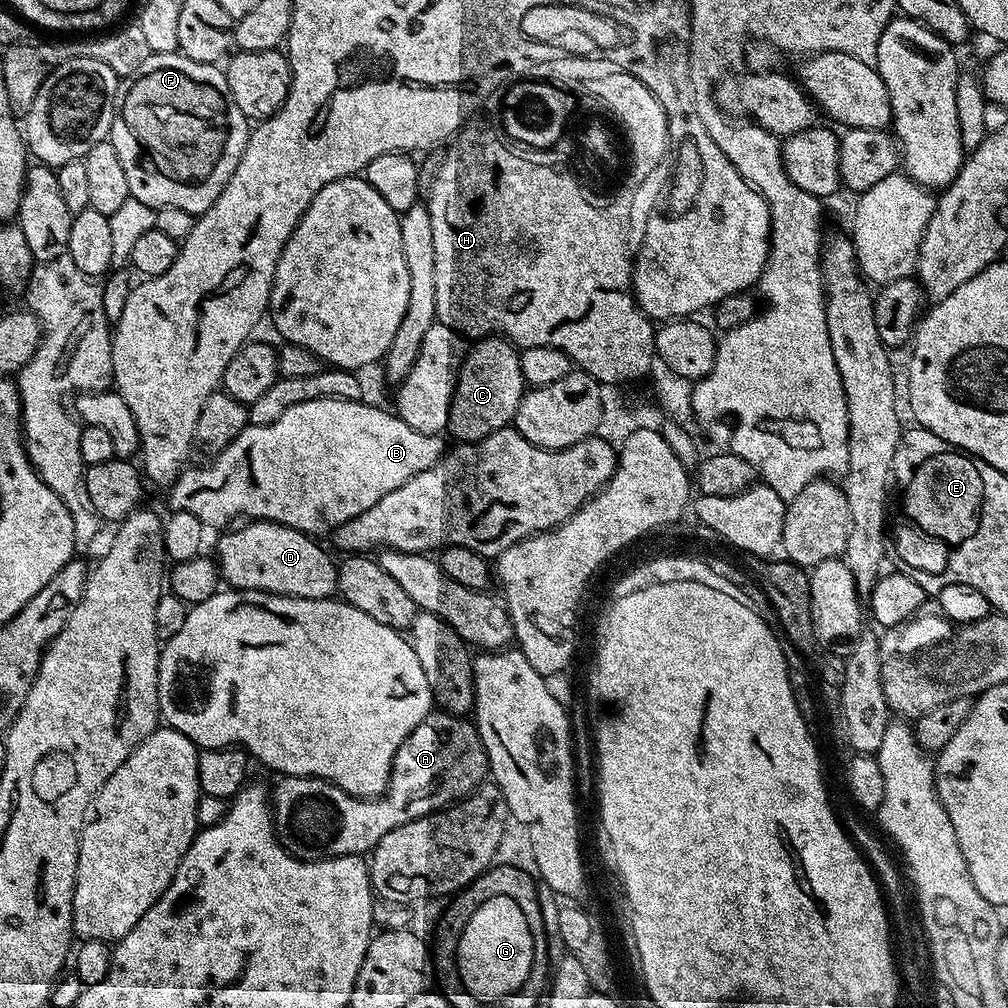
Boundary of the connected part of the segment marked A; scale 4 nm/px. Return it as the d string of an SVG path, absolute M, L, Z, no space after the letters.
M437 711L429 714L398 746L392 759L392 773L388 775L387 793L379 798L365 798L346 794L330 780L319 780L316 776L284 776L270 792L270 803L274 813L276 839L280 847L300 860L326 860L333 856L359 856L371 853L376 844L390 830L411 820L441 811L453 802L471 796L489 779L486 750L480 741L475 723L464 716Z

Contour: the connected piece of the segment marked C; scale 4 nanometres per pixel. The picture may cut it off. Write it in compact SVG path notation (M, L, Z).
M480 338L467 349L464 364L460 367L460 377L452 395L452 405L448 415L449 433L453 432L460 442L475 442L494 434L499 428L509 427L515 421L518 402L526 391L524 375L520 369L520 352L503 338Z

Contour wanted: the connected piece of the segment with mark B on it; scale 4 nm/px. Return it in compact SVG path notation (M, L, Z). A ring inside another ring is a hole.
M315 400L290 406L278 422L270 426L257 424L246 427L226 450L219 452L209 468L185 467L171 485L172 497L168 508L174 512L194 514L209 529L224 530L233 523L235 516L249 521L268 520L272 524L284 524L299 532L331 533L339 524L354 519L370 510L374 502L386 498L390 490L398 490L414 474L430 470L446 451L444 436L427 436L414 430L395 411L386 412L360 400Z

